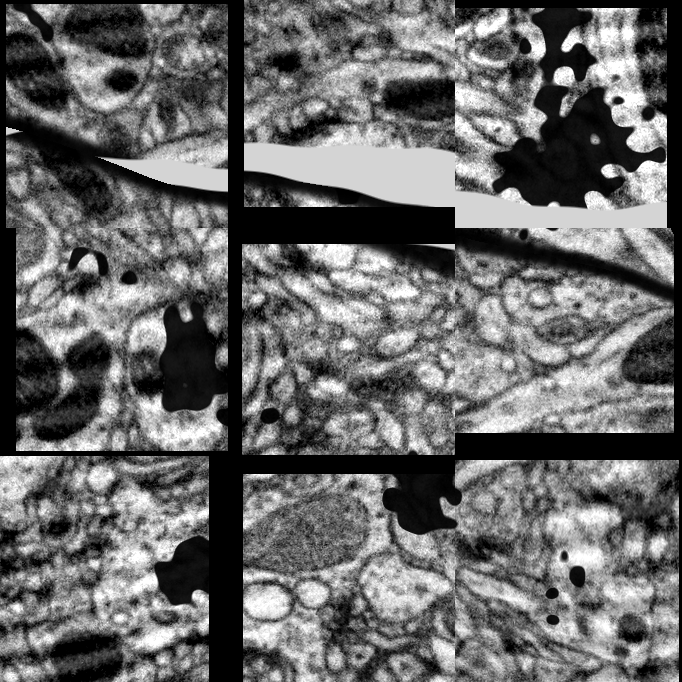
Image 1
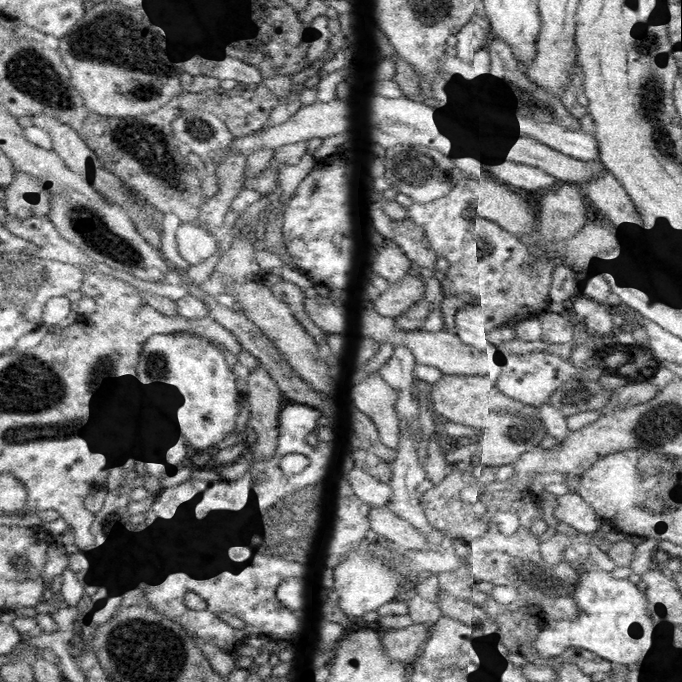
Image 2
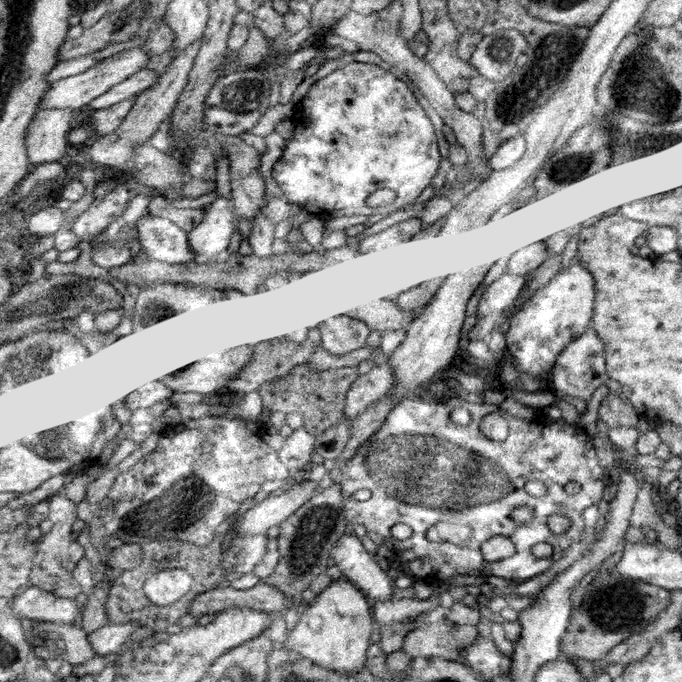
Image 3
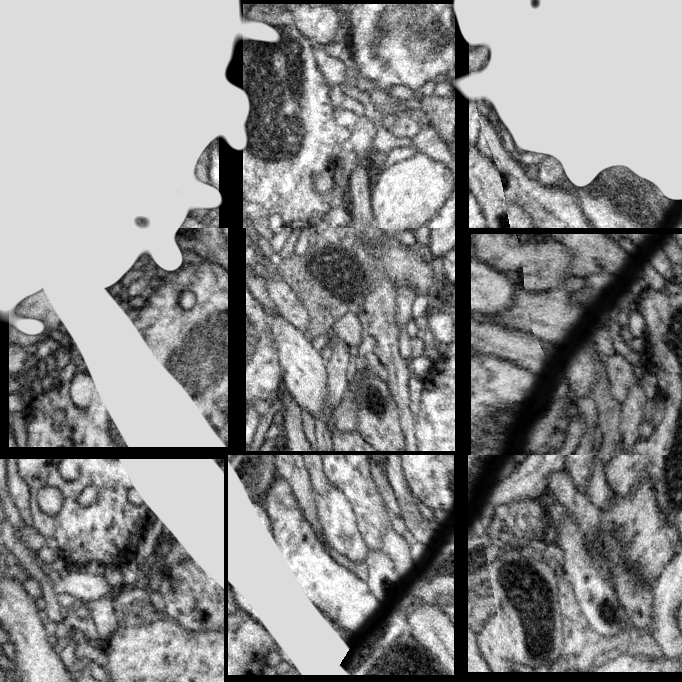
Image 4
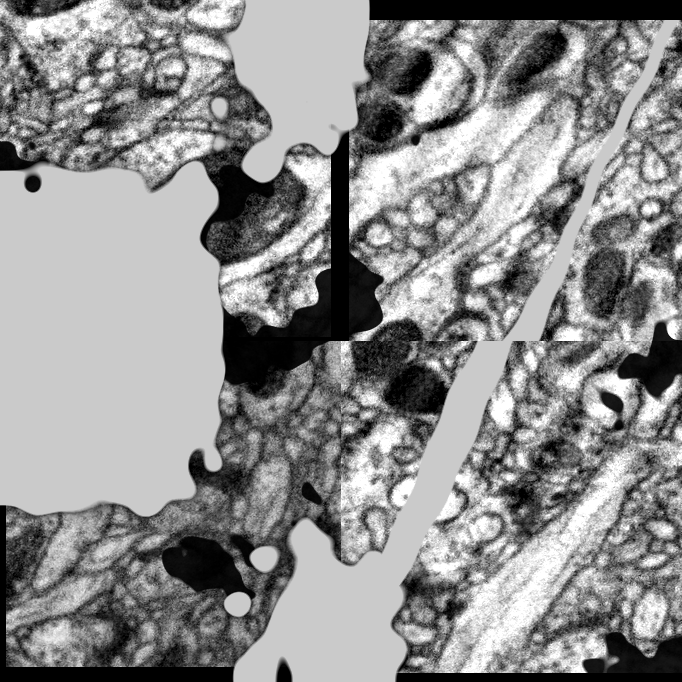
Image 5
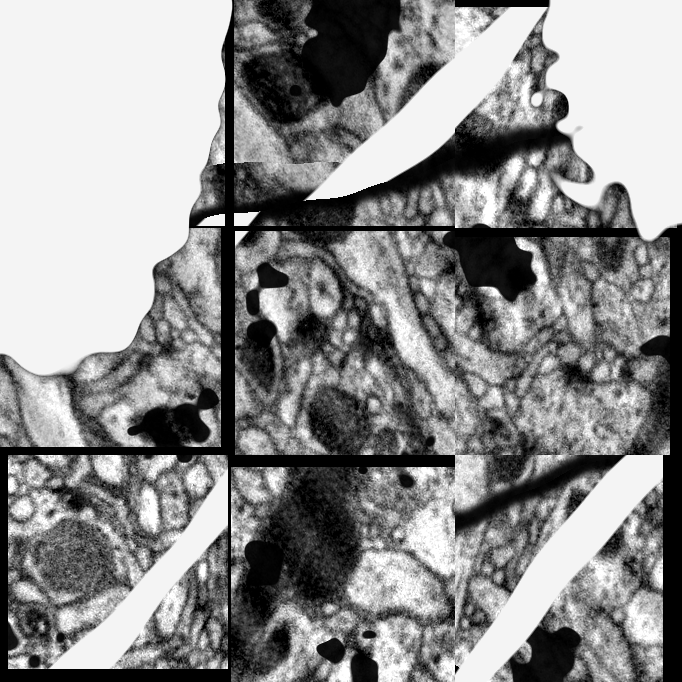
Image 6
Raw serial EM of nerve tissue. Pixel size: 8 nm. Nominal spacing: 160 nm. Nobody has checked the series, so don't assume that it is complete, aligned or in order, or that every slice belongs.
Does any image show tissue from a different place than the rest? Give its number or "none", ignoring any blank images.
none

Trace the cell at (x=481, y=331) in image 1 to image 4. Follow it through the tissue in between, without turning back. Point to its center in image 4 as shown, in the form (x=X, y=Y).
(x=477, y=288)

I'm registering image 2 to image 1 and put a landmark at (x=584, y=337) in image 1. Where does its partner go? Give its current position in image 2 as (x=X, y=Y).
(x=582, y=408)

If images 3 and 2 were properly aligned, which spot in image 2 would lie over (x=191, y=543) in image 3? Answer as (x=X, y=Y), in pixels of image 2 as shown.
(x=518, y=610)

